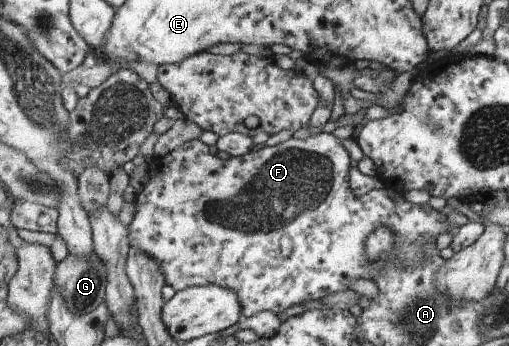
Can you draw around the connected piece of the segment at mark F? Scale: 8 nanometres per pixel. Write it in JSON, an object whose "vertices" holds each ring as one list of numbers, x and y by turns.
{"vertices":[[320,133,312,135,305,140,289,139,273,147,265,147,259,151,252,151,244,156,230,157,222,159,220,155,212,155,210,147,199,139,185,142,180,147,174,149,156,161,152,169,156,170,156,175,152,175,148,186,136,196,137,215,134,221,128,226,129,239,131,246,148,253,161,267,167,284,172,285,176,292,195,286,216,285,236,291,243,305,243,316,250,318,264,311,272,311,274,314,287,311,290,307,295,307,306,301,321,300,329,293,347,289,348,283,352,279,359,277,365,279,374,279,383,268,385,262,370,262,365,253,365,242,367,238,377,229,378,226,387,226,393,230,397,236,397,245,395,248,399,253,398,259,407,266,413,266,418,262,429,260,429,256,423,251,423,245,428,238,436,238,442,231,456,233,458,227,450,227,446,223,446,216,440,215,438,211,431,209,424,211,422,207,408,203,400,198,397,203,390,201,386,197,386,205,380,205,378,215,374,211,366,211,366,205,362,199,357,199,350,189,350,155,348,151,340,145,340,141,334,135]]}

